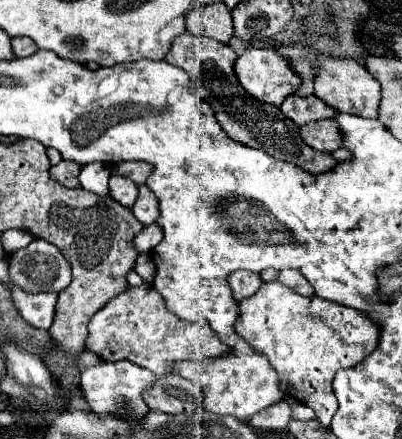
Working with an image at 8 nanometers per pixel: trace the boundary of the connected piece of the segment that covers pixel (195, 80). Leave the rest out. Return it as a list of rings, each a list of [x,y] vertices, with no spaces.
[[[184,32],[182,36],[178,36],[172,42],[166,60],[188,72],[192,94],[200,96],[214,108],[214,114],[216,114],[220,126],[226,130],[226,134],[230,138],[234,138],[242,144],[248,144],[252,148],[260,148],[278,160],[296,164],[310,174],[322,174],[336,166],[336,160],[330,154],[316,152],[308,144],[304,144],[304,140],[300,138],[298,126],[292,120],[288,120],[280,112],[278,106],[262,104],[262,102],[254,100],[250,94],[246,94],[246,90],[234,78],[236,52],[228,44],[222,44],[222,42],[206,38],[206,36],[202,36],[202,40],[200,40],[192,32]]]

